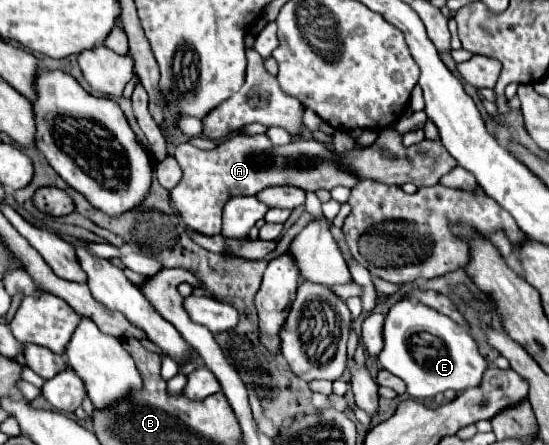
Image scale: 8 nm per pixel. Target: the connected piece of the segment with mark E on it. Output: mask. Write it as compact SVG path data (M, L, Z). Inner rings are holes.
M412 299L390 307L384 323L384 349L378 355L378 361L386 371L406 383L406 393L414 399L434 397L446 389L460 393L468 387L478 387L488 369L488 361L480 355L476 341L468 333L462 333L458 323ZM420 333L430 333L438 343L412 341L412 337L418 337Z

